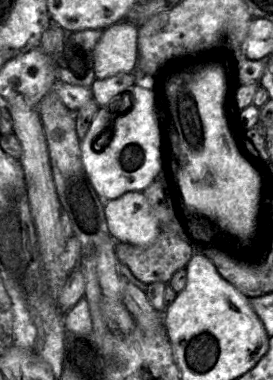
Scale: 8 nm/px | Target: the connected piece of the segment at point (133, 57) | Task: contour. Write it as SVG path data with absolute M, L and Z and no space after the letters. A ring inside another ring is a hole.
M126 21L103 30L93 50L97 79L133 72L137 66L138 28Z

